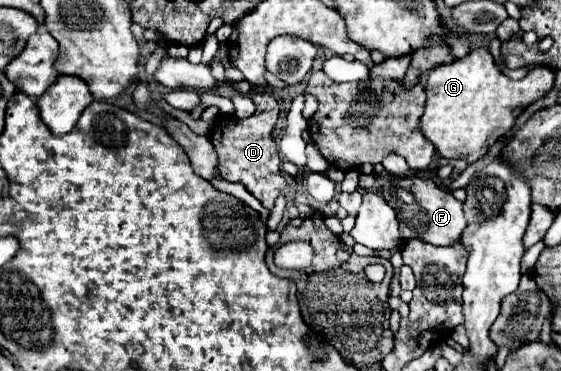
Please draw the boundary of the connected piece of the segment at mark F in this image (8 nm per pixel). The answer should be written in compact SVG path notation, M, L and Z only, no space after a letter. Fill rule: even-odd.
M414 175L384 179L382 197L396 211L400 221L400 235L404 241L422 239L424 243L446 247L458 243L468 225L464 217L464 205L456 201L452 193L438 187L432 179L418 179Z

